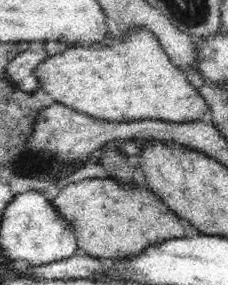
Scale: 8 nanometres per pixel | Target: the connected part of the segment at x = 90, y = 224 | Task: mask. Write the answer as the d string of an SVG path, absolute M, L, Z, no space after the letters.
M86 178L69 183L52 201L74 228L77 246L100 260L135 260L149 248L185 237L181 219L147 187L127 189L113 180Z

